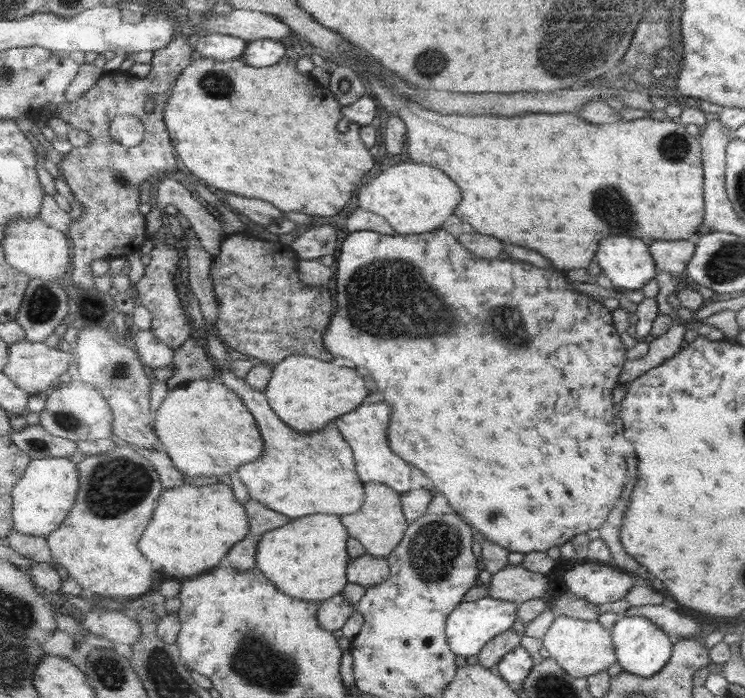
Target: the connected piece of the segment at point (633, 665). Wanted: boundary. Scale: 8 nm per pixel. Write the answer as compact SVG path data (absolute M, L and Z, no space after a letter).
M618 616L609 633L616 663L629 674L649 678L661 670L669 660L672 651L672 637L642 616Z

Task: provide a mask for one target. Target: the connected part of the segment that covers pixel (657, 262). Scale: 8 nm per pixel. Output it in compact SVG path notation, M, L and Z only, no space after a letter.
M693 239L652 240L651 243L647 245L647 248L657 271L668 272L674 278L684 280L683 272L695 248Z

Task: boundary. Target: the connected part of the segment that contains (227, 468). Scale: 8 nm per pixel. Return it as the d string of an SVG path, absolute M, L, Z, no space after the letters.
M217 378L192 380L169 391L155 419L154 429L161 444L165 446L175 467L185 476L217 476L224 479L229 472L237 472L245 464L255 462L265 448L264 438L253 413L234 390Z

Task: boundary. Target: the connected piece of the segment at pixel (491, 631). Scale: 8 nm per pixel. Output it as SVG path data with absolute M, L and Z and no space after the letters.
M487 596L475 602L463 601L448 618L447 634L450 647L459 656L477 656L490 640L509 631L515 618L516 605L506 600Z

